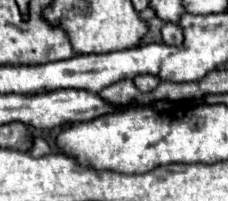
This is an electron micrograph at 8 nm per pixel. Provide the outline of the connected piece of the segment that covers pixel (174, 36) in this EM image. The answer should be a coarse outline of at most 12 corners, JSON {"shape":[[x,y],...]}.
{"shape":[[164,24],[162,38],[164,44],[180,46],[184,34],[180,26]]}

